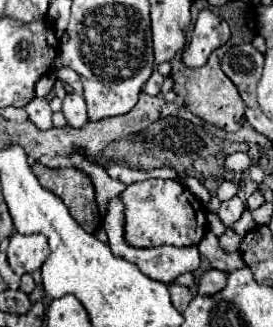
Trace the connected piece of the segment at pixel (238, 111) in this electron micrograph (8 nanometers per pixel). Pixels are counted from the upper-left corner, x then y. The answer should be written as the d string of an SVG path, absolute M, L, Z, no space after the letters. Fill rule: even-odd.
M181 52L171 60L171 78L175 82L173 90L177 94L181 94L185 98L185 106L187 110L191 110L195 116L227 130L227 132L235 132L243 126L243 118L245 118L245 102L241 100L235 84L223 74L221 70L220 59L216 52L212 52L209 56L207 64L201 68L187 68L183 66L181 60Z

